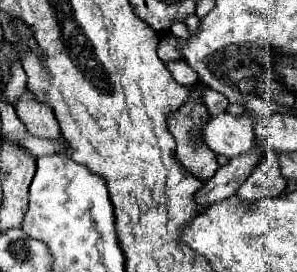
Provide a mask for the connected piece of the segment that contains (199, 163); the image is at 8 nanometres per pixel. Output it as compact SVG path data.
M197 84L191 86L189 90L191 90L189 100L183 104L183 108L179 108L169 118L169 132L173 134L173 138L177 142L177 158L179 158L179 162L195 178L209 180L219 168L217 156L211 150L207 150L207 146L203 144L201 134L199 134L205 118L209 116L209 112L199 102Z

